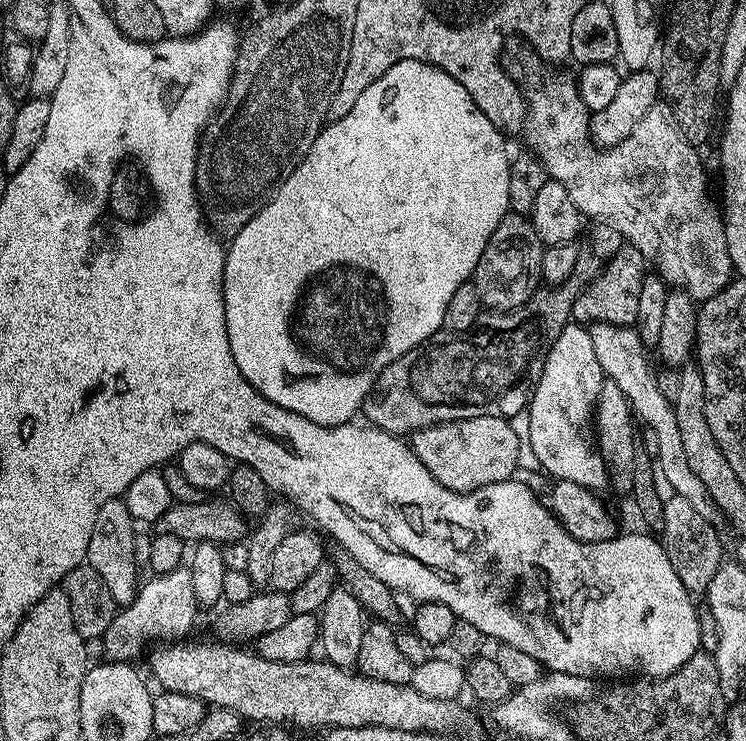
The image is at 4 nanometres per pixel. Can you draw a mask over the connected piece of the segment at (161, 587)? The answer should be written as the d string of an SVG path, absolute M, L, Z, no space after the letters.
M181 566L170 570L161 576L149 575L149 580L139 585L136 589L136 597L131 604L123 605L122 610L117 611L115 618L110 622L110 626L104 631L102 643L104 643L104 652L109 661L112 662L132 662L132 659L144 648L147 640L156 640L152 642L170 642L175 638L184 638L189 635L192 623L196 620L198 605L194 598L194 585L190 583L190 570L186 566Z

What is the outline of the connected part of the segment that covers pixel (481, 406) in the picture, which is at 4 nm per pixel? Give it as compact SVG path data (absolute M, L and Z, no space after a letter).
M599 222L591 225L588 241L578 247L578 262L574 262L574 274L568 280L551 286L541 286L522 306L509 312L493 312L481 315L479 321L468 332L450 332L441 330L429 340L423 340L414 350L402 354L376 379L372 393L364 400L362 416L373 428L380 428L392 436L407 437L413 432L420 432L435 424L445 424L466 418L482 418L483 416L503 416L516 418L516 415L527 409L532 392L540 381L542 366L550 354L550 346L562 334L562 330L572 320L572 307L578 294L586 286L600 276L600 272L608 265L610 258L625 247L626 241L617 228L611 224Z

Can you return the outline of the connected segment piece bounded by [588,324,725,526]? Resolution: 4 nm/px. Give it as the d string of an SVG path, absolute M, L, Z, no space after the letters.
M593 324L588 328L588 333L594 346L594 355L598 358L598 366L602 366L607 381L618 386L618 390L622 390L622 394L632 407L635 419L641 425L644 423L643 427L658 437L658 454L654 457L654 462L658 471L666 474L666 479L670 481L673 496L686 498L686 502L690 502L690 506L694 506L694 510L698 510L698 514L702 514L706 522L717 526L723 525L724 516L710 498L710 494L706 494L702 478L694 474L689 460L686 459L686 449L682 442L682 433L678 431L678 418L673 401L669 393L667 396L660 389L660 384L656 381L651 366L648 365L649 349L644 347L635 327L619 328L613 324Z

